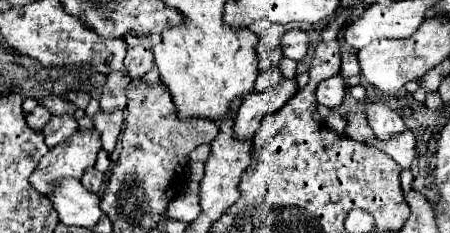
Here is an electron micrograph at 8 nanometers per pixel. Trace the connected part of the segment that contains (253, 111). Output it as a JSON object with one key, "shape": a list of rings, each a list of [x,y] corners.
{"shape":[[[283,78],[279,84],[271,86],[265,92],[251,92],[245,96],[237,118],[235,118],[235,134],[241,140],[253,140],[255,132],[259,130],[259,124],[263,122],[263,116],[277,112],[287,100],[291,100],[297,94],[297,80]]]}

